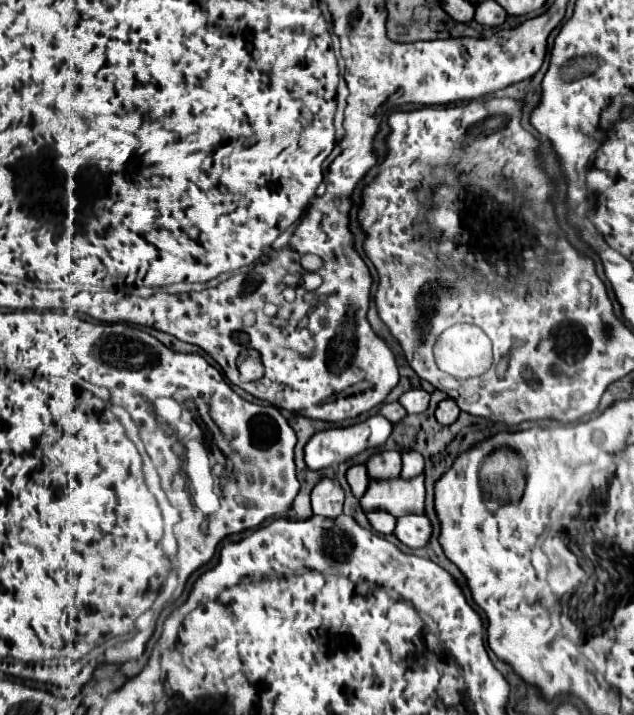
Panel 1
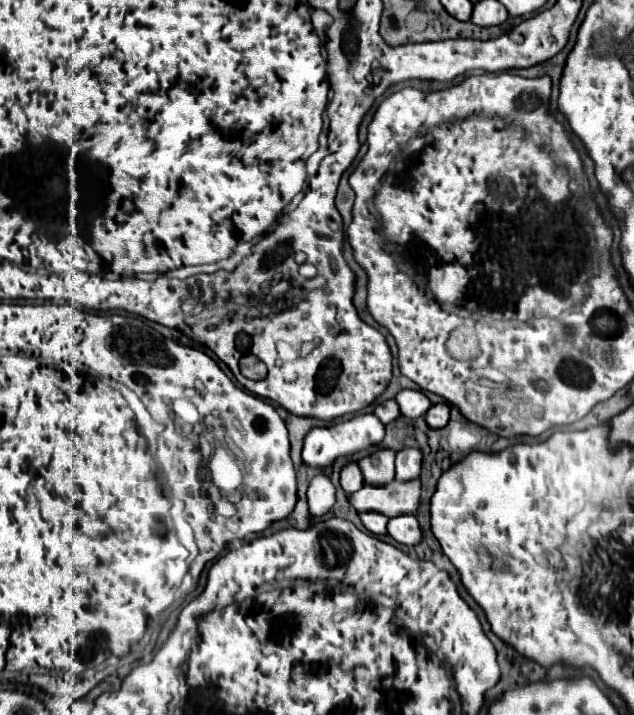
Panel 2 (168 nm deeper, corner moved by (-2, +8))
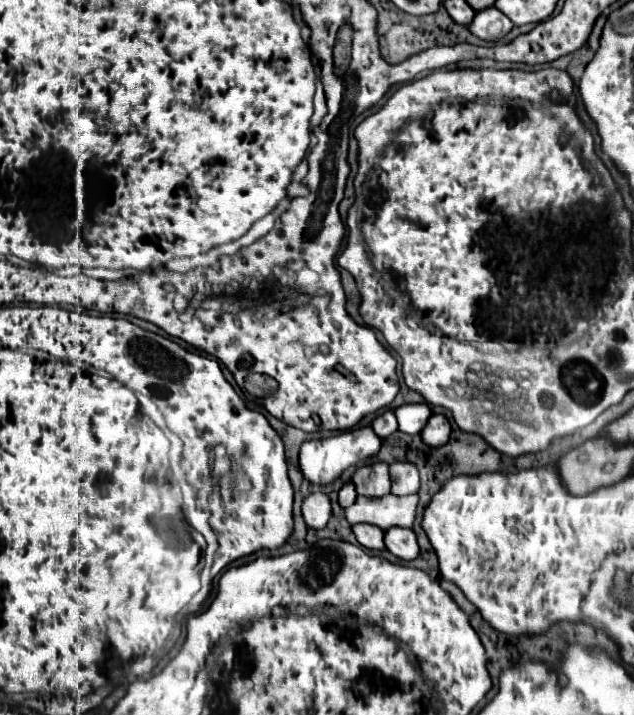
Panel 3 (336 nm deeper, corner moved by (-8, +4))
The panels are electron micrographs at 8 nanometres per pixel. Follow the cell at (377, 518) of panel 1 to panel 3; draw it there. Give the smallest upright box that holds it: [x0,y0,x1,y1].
[353,523,385,551]

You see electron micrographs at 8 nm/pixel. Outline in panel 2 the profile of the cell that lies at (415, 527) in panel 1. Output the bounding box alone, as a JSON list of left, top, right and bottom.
[387,515,421,545]

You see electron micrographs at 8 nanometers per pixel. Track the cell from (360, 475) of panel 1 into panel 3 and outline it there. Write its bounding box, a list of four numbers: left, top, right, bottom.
[339,481,357,509]

